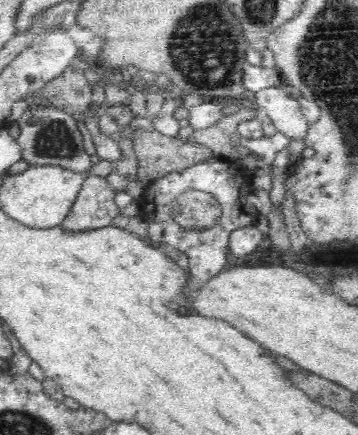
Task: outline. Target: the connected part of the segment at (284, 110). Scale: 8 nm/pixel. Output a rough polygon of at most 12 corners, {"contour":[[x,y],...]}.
{"contour":[[279,87],[251,94],[262,116],[303,140],[308,119],[299,100]]}

